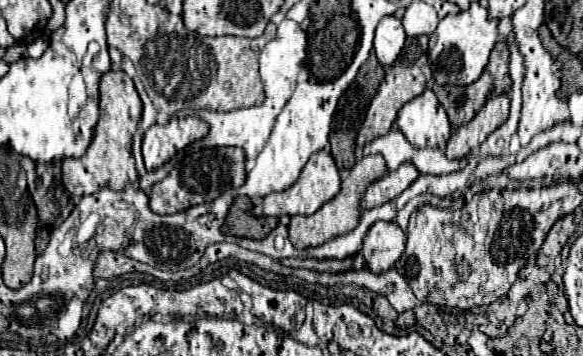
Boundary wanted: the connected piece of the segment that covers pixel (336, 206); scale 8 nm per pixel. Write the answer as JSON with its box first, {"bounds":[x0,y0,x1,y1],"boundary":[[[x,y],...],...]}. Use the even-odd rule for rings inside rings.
{"bounds":[288,154,386,248],"boundary":[[[374,154],[374,156],[364,156],[362,160],[358,160],[352,170],[348,172],[348,176],[342,180],[342,188],[338,192],[338,196],[334,196],[330,202],[326,202],[318,212],[314,212],[312,216],[292,216],[292,222],[288,226],[290,232],[290,242],[296,248],[310,248],[310,246],[322,246],[328,240],[342,236],[350,230],[354,230],[360,222],[360,200],[366,192],[366,188],[382,178],[386,174],[386,162],[382,158],[382,154]]]}

